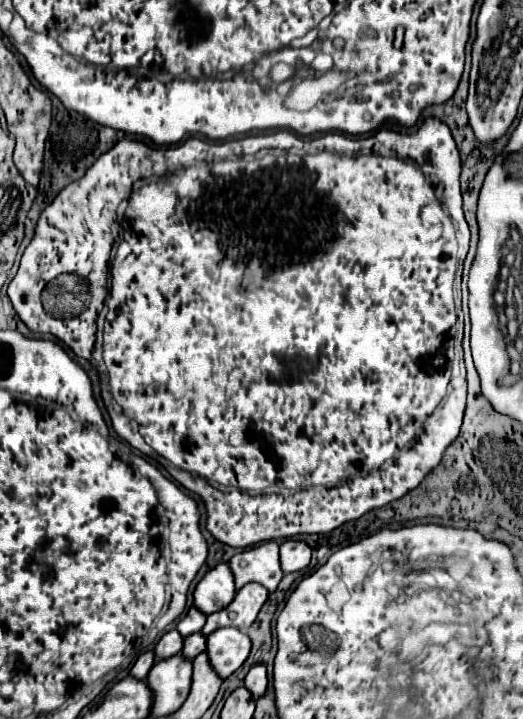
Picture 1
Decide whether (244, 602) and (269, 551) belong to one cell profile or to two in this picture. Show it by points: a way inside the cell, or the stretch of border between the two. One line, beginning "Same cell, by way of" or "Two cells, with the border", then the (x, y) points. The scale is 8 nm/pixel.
Two cells, with the border (236, 590), (241, 589), (241, 587), (244, 587), (249, 583), (255, 582), (264, 585), (270, 591), (271, 595)

